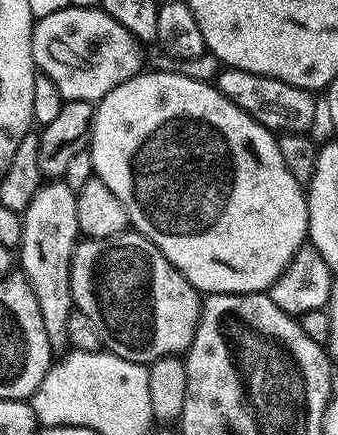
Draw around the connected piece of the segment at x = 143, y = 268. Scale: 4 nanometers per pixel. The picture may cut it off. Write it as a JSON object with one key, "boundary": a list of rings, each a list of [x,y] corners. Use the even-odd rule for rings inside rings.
{"boundary":[[[127,229],[121,235],[103,239],[83,238],[74,248],[70,262],[70,284],[75,308],[96,325],[102,346],[111,355],[149,365],[158,359],[169,355],[181,356],[190,350],[198,319],[202,316],[200,293],[174,268],[172,261],[160,253],[152,240],[145,239],[137,231]]]}

